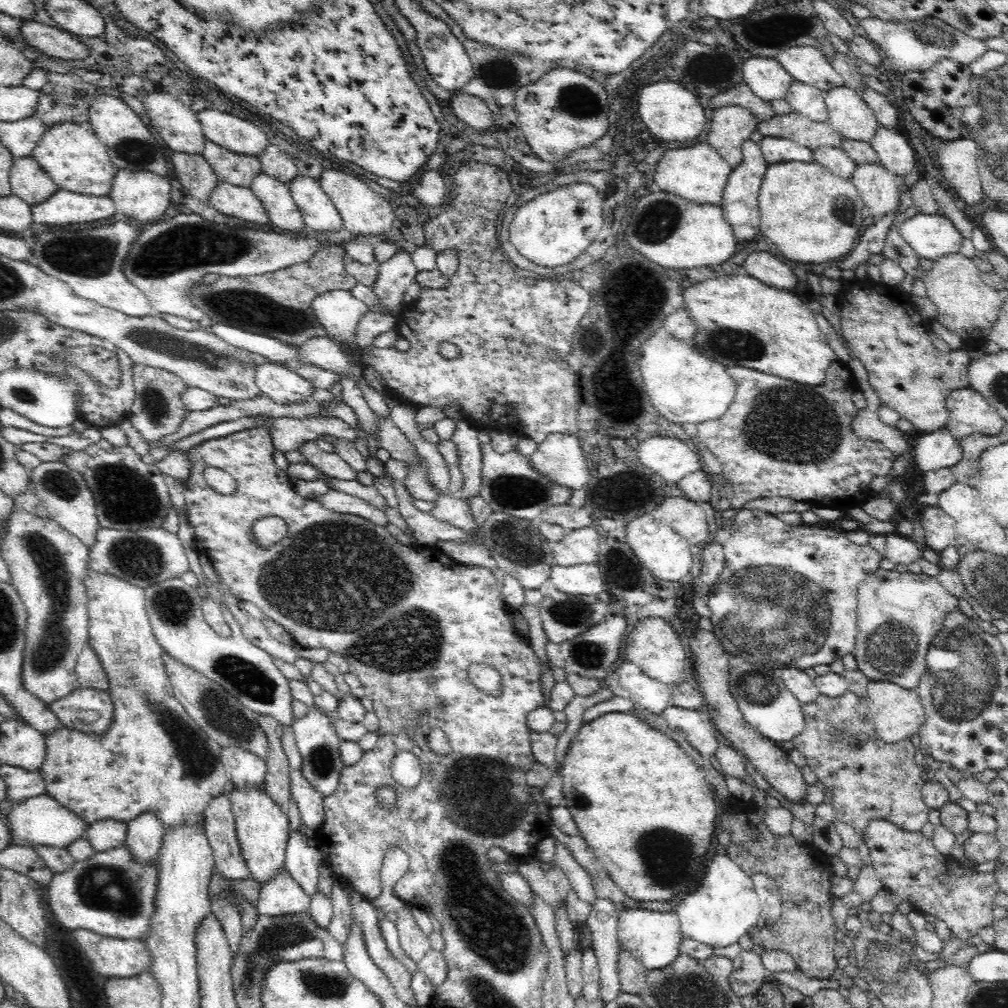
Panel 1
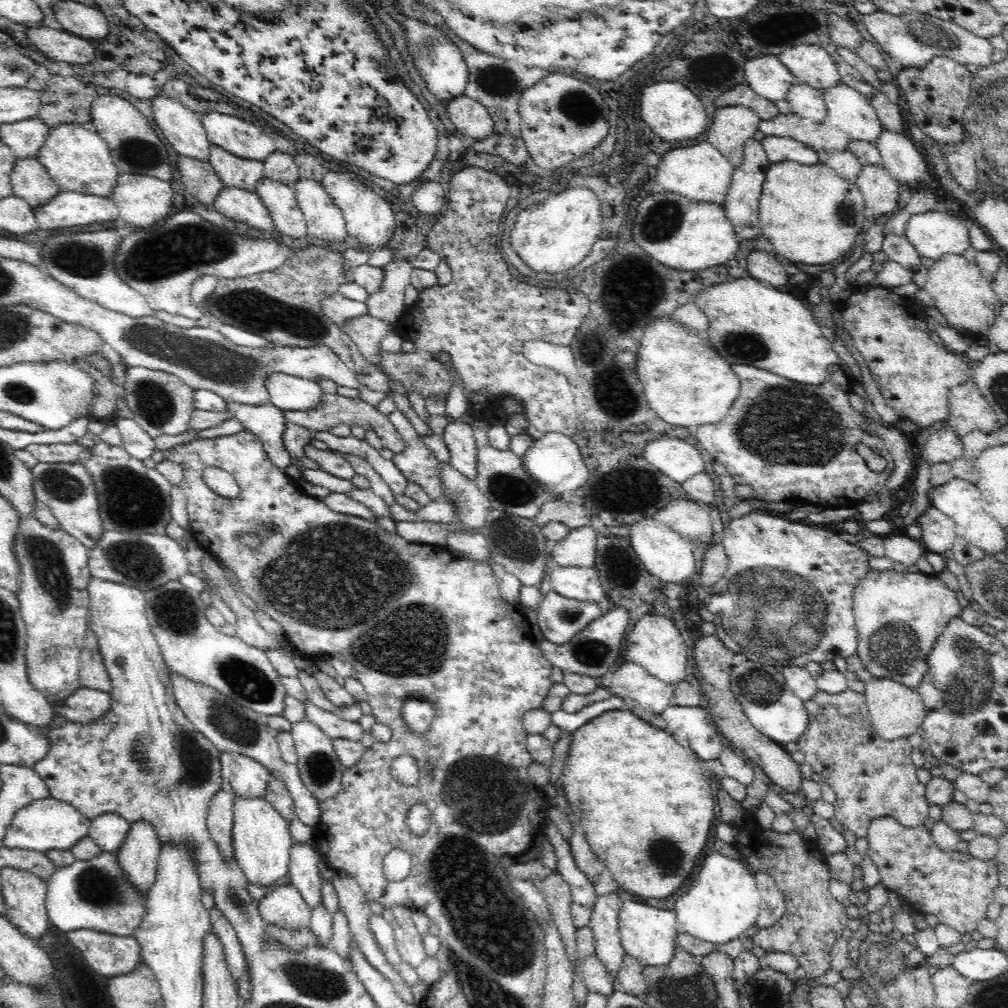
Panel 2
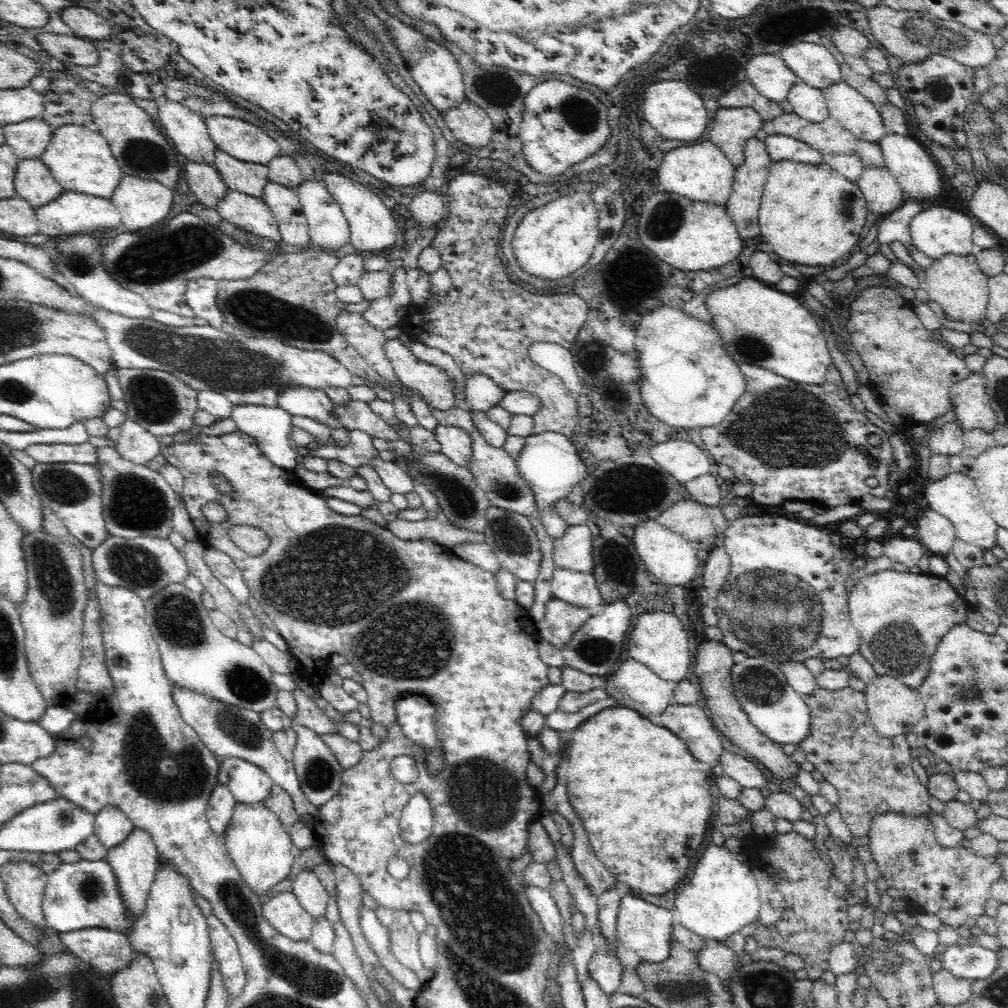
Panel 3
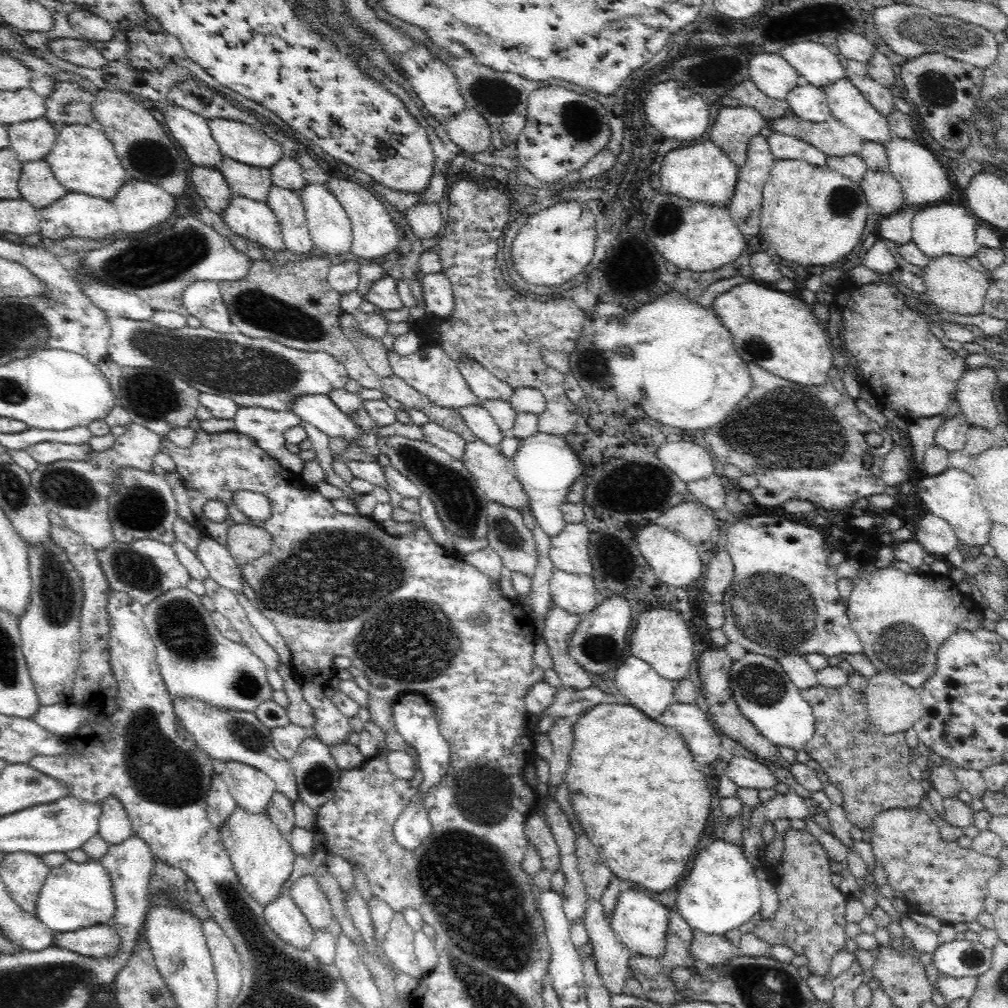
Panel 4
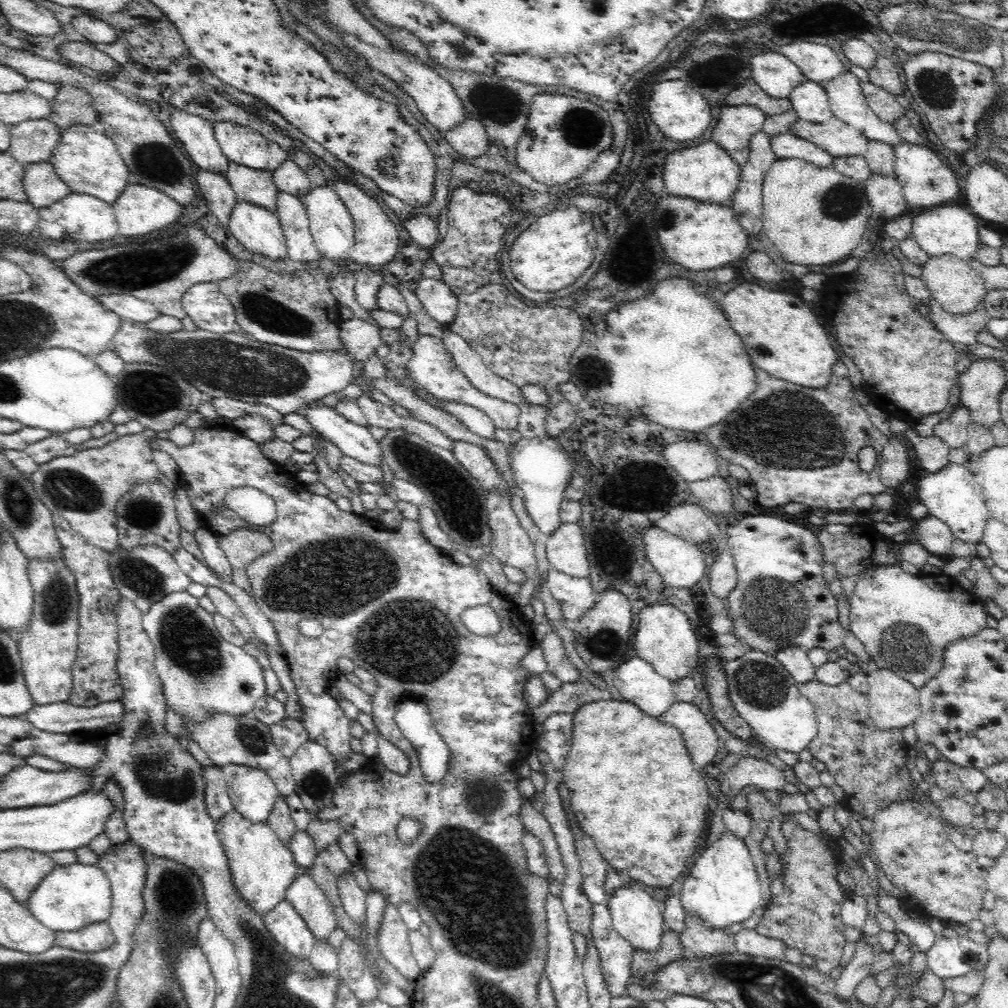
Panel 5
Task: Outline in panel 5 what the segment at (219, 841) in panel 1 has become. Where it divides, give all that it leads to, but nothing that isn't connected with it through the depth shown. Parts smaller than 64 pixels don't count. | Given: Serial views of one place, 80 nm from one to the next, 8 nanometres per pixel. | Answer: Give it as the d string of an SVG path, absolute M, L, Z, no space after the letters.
M206 765L204 772L204 797L206 810L215 821L233 811L230 795L227 793L227 782L221 767Z

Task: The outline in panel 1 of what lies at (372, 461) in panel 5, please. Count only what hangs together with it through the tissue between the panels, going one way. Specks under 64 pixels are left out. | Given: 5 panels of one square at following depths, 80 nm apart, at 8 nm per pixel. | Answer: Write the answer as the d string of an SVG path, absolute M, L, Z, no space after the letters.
M260 365L255 376L263 394L278 405L298 405L316 389L308 379L280 365Z

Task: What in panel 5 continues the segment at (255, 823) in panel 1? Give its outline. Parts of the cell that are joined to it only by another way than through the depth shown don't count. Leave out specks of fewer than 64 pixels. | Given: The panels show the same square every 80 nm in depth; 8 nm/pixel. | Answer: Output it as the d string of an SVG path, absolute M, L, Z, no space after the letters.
M229 811L215 821L217 835L228 859L228 869L236 895L263 918L285 899L286 889L298 876L297 864L292 851L282 845L282 841L267 823L252 823L236 811Z

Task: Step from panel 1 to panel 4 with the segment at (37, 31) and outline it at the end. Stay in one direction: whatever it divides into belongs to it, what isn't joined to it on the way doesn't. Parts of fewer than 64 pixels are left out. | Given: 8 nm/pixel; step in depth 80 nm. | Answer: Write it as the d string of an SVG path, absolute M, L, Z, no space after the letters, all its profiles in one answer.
M56 39L49 42L50 50L56 57L66 62L88 68L104 68L107 59L100 53L88 39Z

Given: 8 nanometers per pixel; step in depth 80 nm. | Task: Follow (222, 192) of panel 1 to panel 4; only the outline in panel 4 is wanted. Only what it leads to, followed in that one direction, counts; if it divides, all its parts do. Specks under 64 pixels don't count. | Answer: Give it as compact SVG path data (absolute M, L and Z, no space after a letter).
M234 195L224 209L223 222L247 242L274 252L286 250L280 224L274 212L264 202L255 202Z

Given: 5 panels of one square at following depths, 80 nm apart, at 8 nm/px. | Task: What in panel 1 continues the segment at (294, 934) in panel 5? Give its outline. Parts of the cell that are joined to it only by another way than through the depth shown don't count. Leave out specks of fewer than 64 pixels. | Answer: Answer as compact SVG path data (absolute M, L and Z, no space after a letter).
M285 870L261 885L259 899L255 903L259 916L283 917L309 912L310 897Z

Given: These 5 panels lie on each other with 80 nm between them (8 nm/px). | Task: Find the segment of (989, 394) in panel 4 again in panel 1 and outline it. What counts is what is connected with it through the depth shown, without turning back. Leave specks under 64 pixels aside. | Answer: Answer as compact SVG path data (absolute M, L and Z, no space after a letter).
M971 386L951 390L947 396L946 406L949 418L944 428L958 441L972 432L994 436L1006 423L996 409Z

